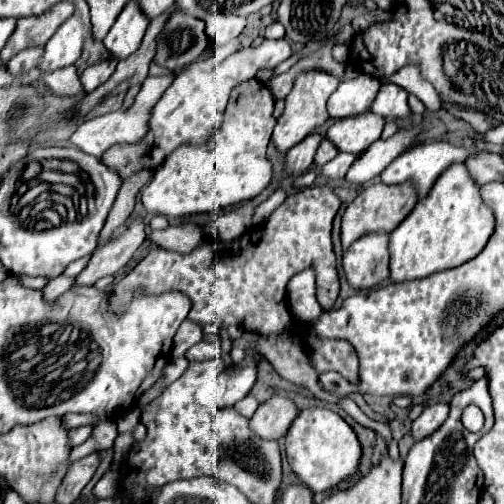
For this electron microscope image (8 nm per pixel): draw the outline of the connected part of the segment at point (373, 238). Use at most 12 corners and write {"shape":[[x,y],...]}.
{"shape":[[370,233],[344,253],[354,289],[388,279],[388,233]]}

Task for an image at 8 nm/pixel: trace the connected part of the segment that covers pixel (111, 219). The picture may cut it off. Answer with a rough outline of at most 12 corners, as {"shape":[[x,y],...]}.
{"shape":[[142,171],[122,185],[108,221],[100,232],[96,251],[110,240],[112,231],[126,221],[134,199],[150,179]]}

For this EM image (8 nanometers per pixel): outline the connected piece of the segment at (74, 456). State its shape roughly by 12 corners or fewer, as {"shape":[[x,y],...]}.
{"shape":[[113,420],[100,422],[92,435],[70,453],[74,463],[113,446],[118,435]]}

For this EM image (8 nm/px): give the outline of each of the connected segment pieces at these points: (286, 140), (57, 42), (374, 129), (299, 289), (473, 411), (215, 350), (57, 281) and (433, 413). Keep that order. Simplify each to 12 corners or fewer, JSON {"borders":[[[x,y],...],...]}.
{"borders":[[[296,77],[272,133],[288,153],[328,121],[326,101],[340,79]],[[72,15],[46,43],[38,69],[72,65],[84,27]],[[374,113],[344,117],[326,137],[338,151],[360,155],[380,139],[384,119]],[[314,273],[288,281],[286,303],[298,321],[324,313],[314,295]],[[472,404],[463,411],[462,423],[470,432],[484,425],[481,410]],[[200,341],[186,351],[188,361],[220,355],[220,343]],[[58,275],[42,289],[44,299],[52,301],[66,293],[74,279]],[[448,403],[428,405],[412,421],[410,435],[420,441],[448,417]]]}

